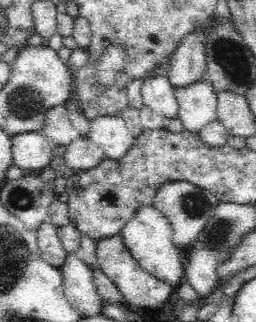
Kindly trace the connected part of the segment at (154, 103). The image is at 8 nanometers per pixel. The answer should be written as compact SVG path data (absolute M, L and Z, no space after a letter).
M156 75L143 80L141 84L143 104L151 112L164 119L176 119L179 106L175 97L175 88L167 76Z

